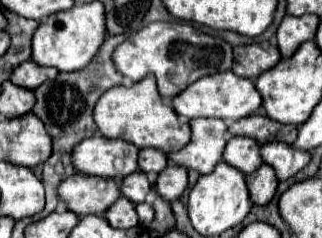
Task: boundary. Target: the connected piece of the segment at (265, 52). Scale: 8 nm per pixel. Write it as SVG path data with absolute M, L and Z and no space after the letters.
M268 41L242 45L242 47L234 47L232 71L240 77L248 77L254 81L254 79L258 79L258 75L272 69L280 59L282 59L282 55L280 55L278 47L270 45Z

